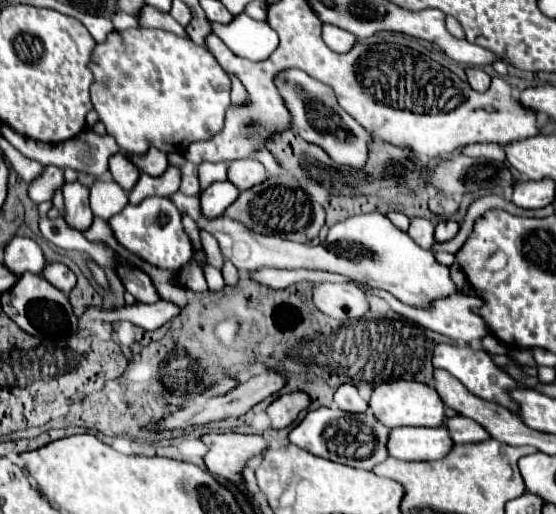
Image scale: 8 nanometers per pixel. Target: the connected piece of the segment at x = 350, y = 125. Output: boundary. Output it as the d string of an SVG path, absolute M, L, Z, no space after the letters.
M289 68L277 74L275 86L285 102L285 108L291 114L291 122L297 128L299 136L305 138L311 144L321 146L335 162L353 166L353 168L363 168L367 162L367 142L371 140L369 132L363 130L345 110L341 110L333 90L325 86L323 82L311 78L303 70Z

